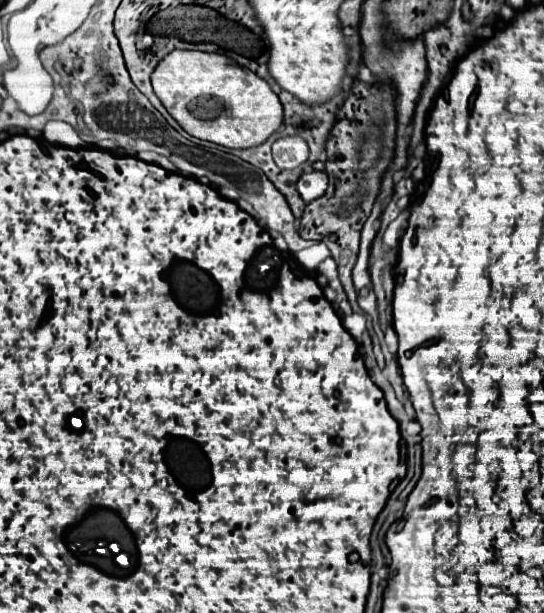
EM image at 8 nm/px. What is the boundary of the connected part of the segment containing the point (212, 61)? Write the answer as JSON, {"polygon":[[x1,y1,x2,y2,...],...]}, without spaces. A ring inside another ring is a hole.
{"polygon":[[176,49,154,69,152,87,188,135,216,145,230,149,256,147,282,125,282,103,270,85,222,53]]}

